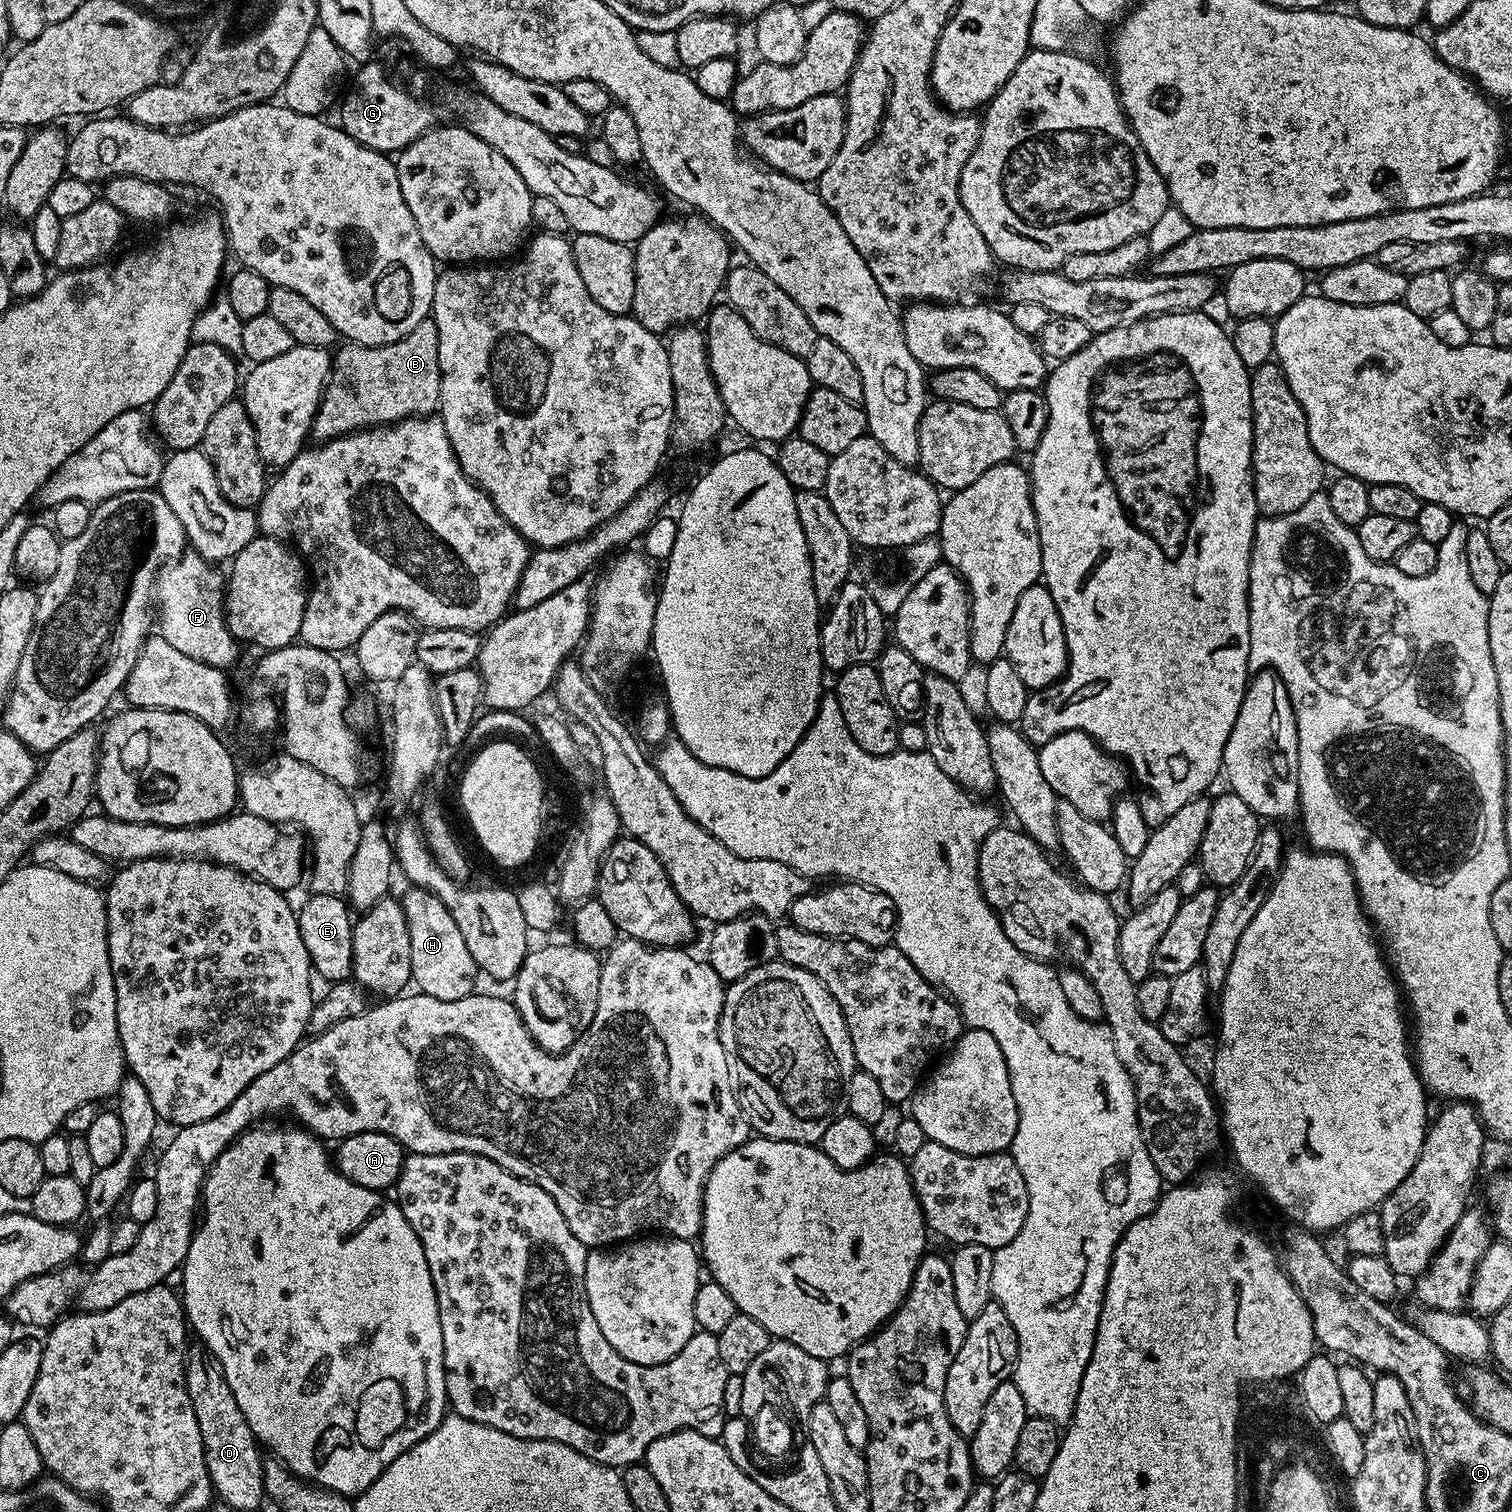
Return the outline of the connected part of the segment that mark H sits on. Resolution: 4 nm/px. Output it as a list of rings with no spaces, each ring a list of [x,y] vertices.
[[[412,886],[407,890],[402,903],[406,926],[410,926],[411,983],[430,998],[442,998],[442,1002],[454,1002],[473,995],[477,991],[478,969],[474,958],[470,958],[462,930],[458,930],[458,922],[454,922],[450,910],[446,910],[443,902],[427,888]]]

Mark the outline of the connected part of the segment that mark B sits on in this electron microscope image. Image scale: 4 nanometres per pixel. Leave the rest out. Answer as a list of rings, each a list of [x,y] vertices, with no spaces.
[[[430,316],[393,344],[367,347],[341,343],[332,358],[332,373],[312,423],[311,439],[337,440],[369,426],[383,426],[410,416],[427,416],[437,411],[440,394],[438,326]]]

